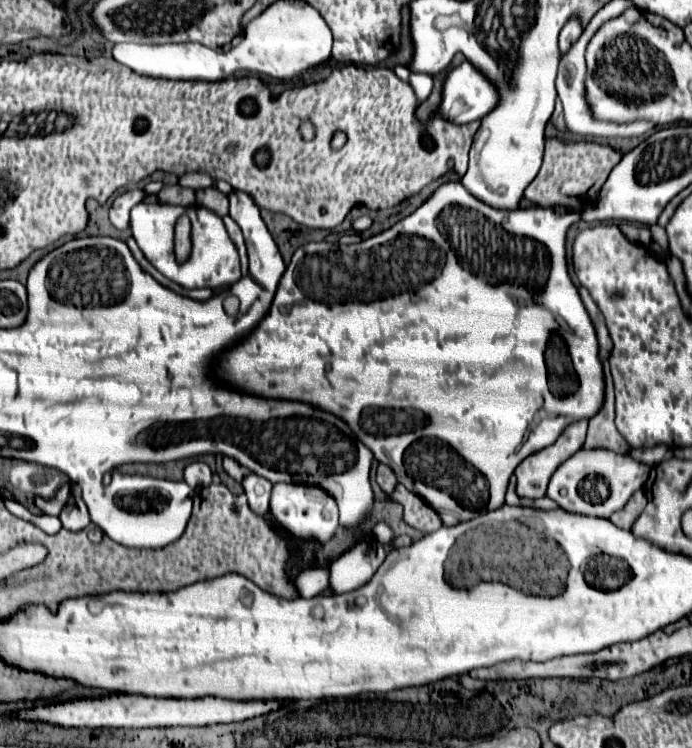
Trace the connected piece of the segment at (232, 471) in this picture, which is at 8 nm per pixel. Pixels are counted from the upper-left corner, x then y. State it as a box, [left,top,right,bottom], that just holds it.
[223,457,249,481]

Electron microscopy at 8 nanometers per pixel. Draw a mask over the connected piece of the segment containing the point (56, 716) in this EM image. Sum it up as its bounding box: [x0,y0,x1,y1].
[15,695,289,727]

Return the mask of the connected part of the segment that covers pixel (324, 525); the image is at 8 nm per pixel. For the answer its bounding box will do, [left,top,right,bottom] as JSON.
[271,485,337,541]

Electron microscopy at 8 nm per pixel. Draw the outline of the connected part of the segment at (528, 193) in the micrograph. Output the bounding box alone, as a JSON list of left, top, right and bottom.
[525,137,621,211]

